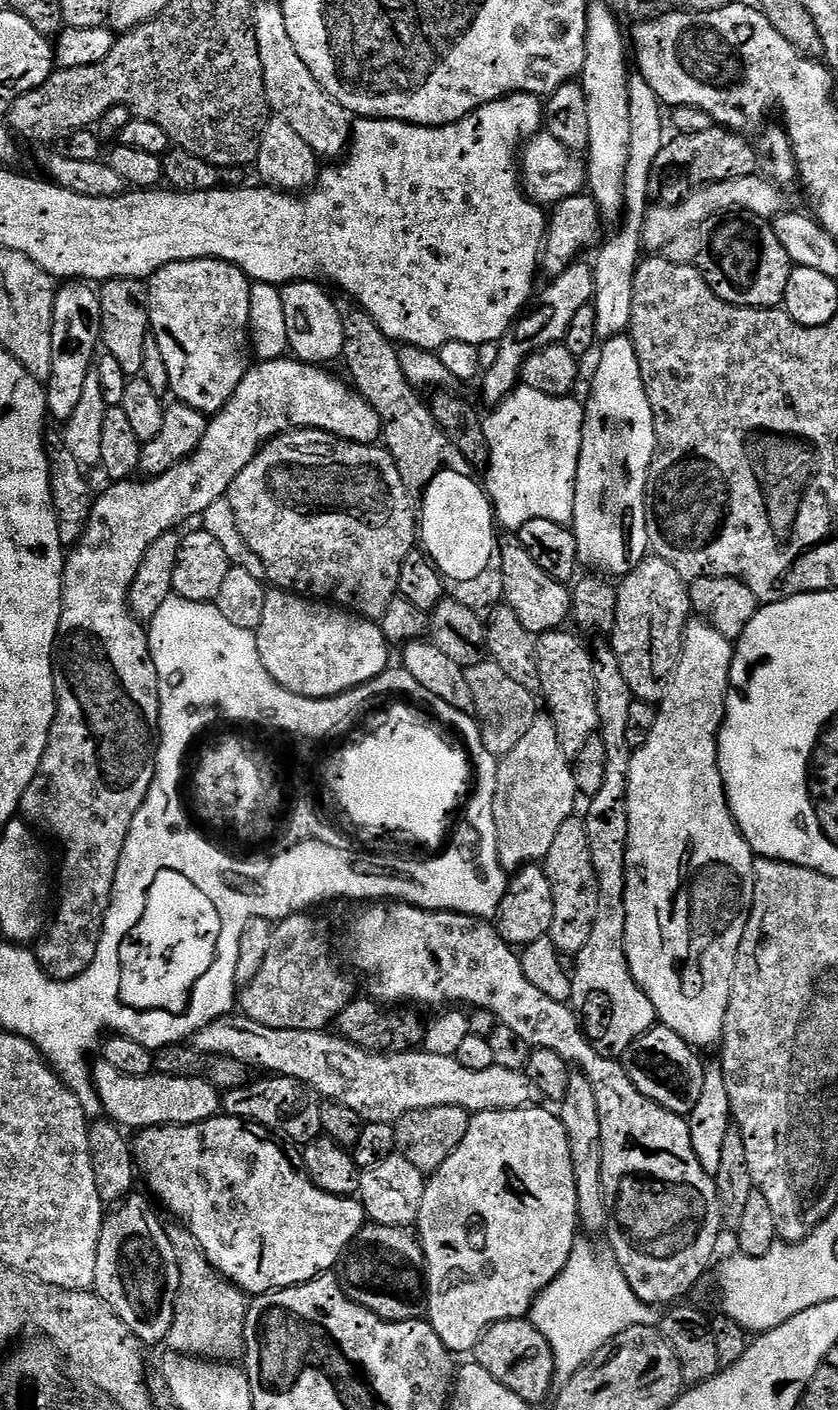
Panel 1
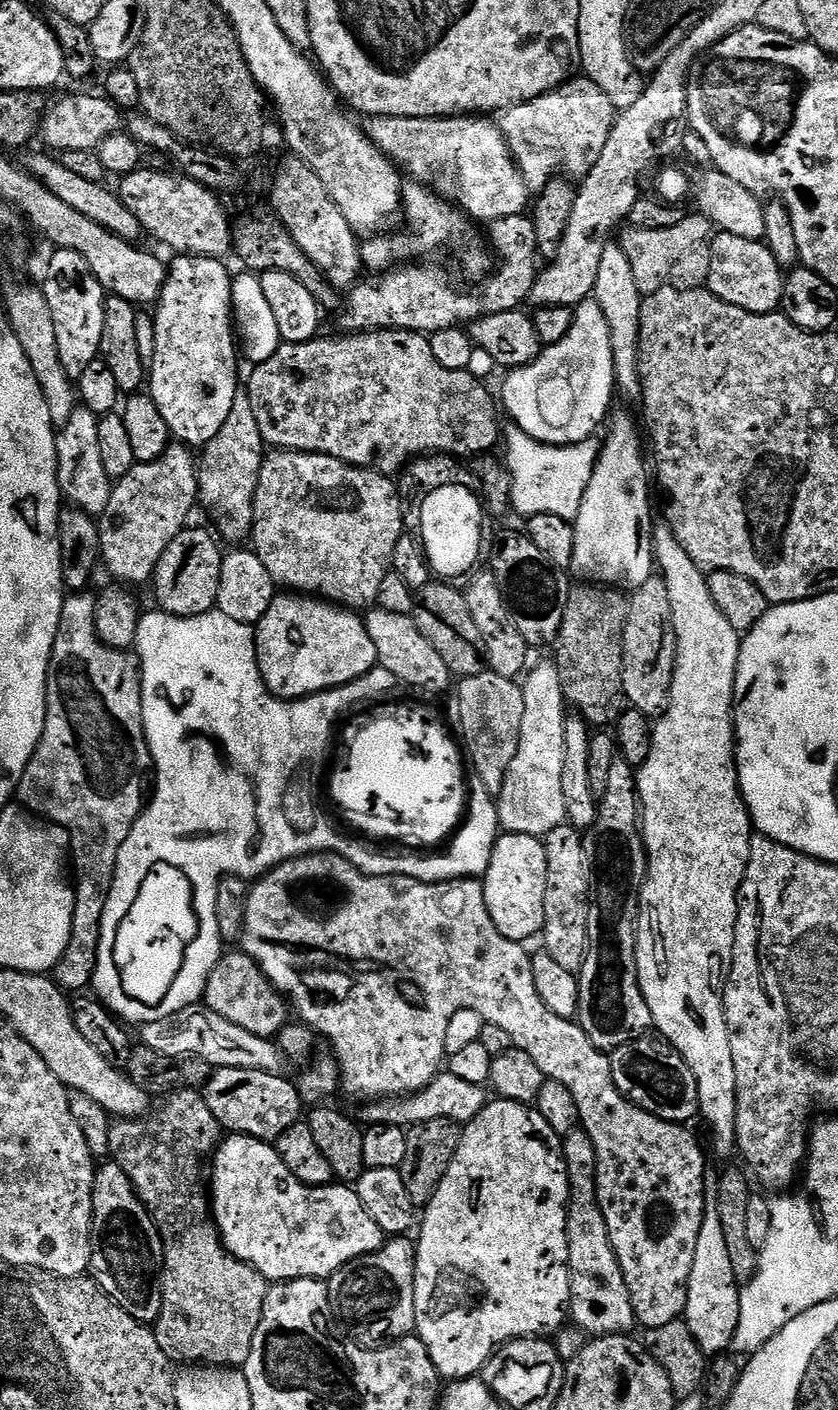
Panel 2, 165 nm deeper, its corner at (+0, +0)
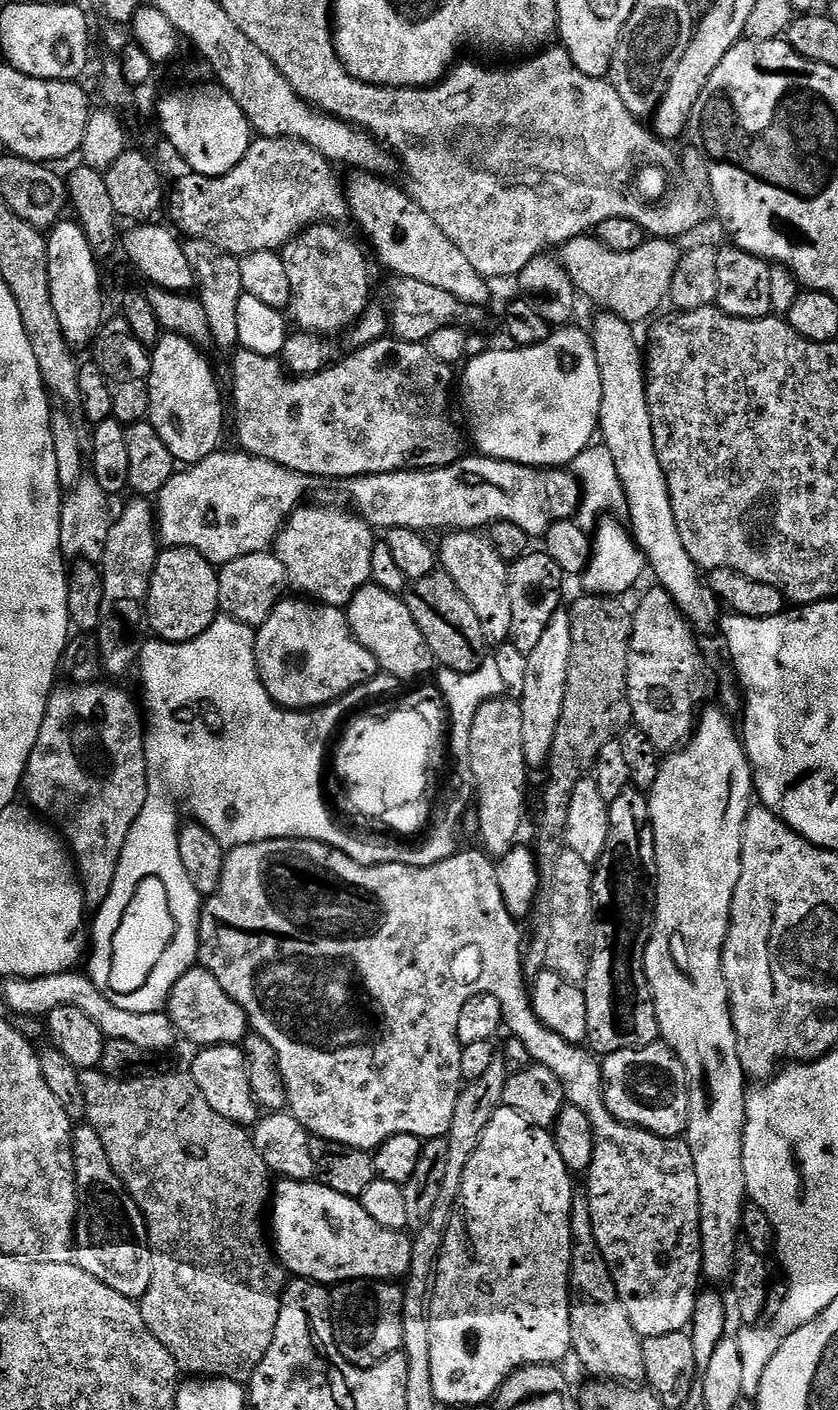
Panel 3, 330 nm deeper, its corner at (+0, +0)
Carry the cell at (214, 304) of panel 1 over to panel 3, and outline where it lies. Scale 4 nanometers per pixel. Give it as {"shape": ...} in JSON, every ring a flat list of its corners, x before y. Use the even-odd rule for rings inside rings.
{"shape":[[175,334,161,335,151,349,152,369,146,379,150,410,148,420,158,430,162,442,170,450,170,454,177,462,184,466,191,466,205,460,212,452,221,447,220,435,224,432,224,416,226,420,226,400,220,397,220,384,212,373,212,364,203,356,201,349,191,340]]}

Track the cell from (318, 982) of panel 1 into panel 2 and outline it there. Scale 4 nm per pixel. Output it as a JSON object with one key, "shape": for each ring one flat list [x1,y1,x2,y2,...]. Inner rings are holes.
{"shape":[[242,950,221,955,215,970,208,975,208,984,204,988,203,1003,214,1014,234,1022,250,1034,269,1038,275,1037,290,1020,290,1008,285,997,277,992,264,976,260,965]]}

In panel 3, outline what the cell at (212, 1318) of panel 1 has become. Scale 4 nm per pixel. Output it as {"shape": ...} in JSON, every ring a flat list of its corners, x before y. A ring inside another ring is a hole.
{"shape":[[84,1070,79,1075,81,1094,85,1102,86,1122,95,1130,98,1138,102,1138,102,1146,106,1146,106,1158,110,1158,114,1174,124,1183,124,1188,134,1198,134,1202,140,1207,140,1213,144,1215,150,1250,150,1286,138,1303,150,1334,154,1334,154,1338,158,1338,158,1342,162,1342,162,1346,170,1350,177,1369,181,1373,189,1372,187,1374,189,1377,251,1381,254,1370,258,1370,262,1358,266,1358,266,1350,270,1350,272,1345,274,1330,278,1326,280,1301,284,1299,286,1272,266,1239,265,1229,264,1232,260,1229,260,1207,263,1204,265,1207,270,1200,270,1180,268,1184,270,1173,266,1162,262,1162,262,1154,258,1154,254,1146,249,1129,230,1122,230,1118,222,1118,218,1110,213,1110,187,1071,164,1072,161,1076,133,1075,131,1078,108,1076,99,1070]]}

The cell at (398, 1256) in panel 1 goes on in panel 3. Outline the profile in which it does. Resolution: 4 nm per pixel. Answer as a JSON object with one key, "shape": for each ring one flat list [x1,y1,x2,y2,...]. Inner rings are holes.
{"shape":[[345,1280,343,1284,335,1285,330,1292,330,1319,332,1321,332,1337,336,1343,336,1348,346,1358,348,1364,355,1368,375,1368,385,1360,387,1356,392,1356,402,1349,402,1302,404,1301,404,1290,399,1283,387,1280]]}

